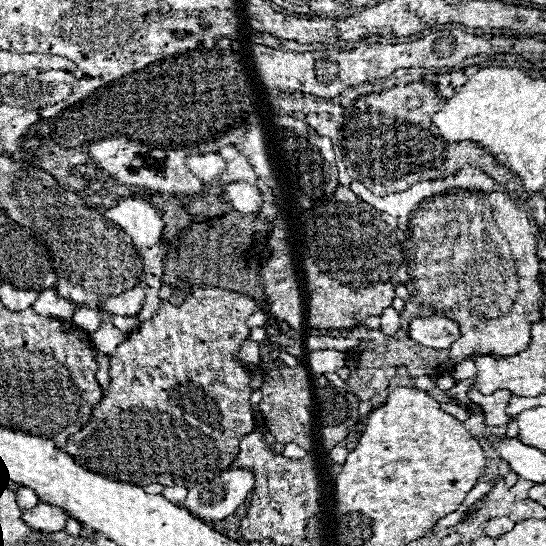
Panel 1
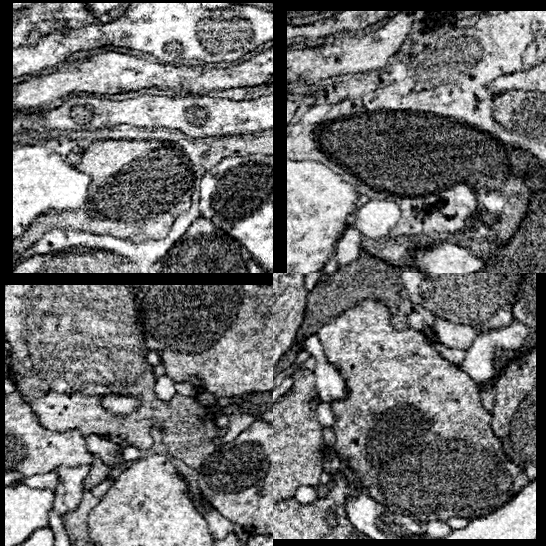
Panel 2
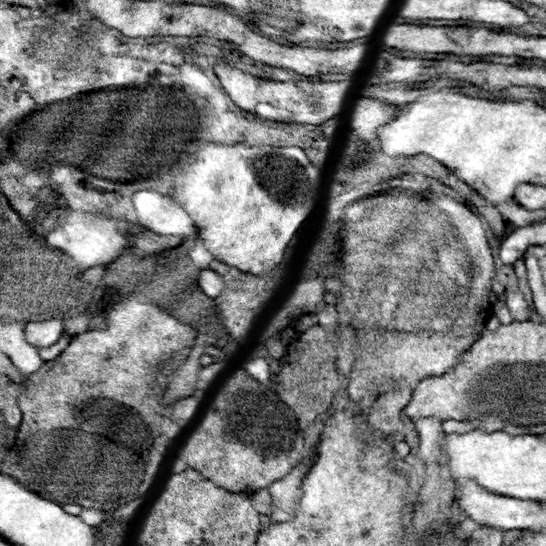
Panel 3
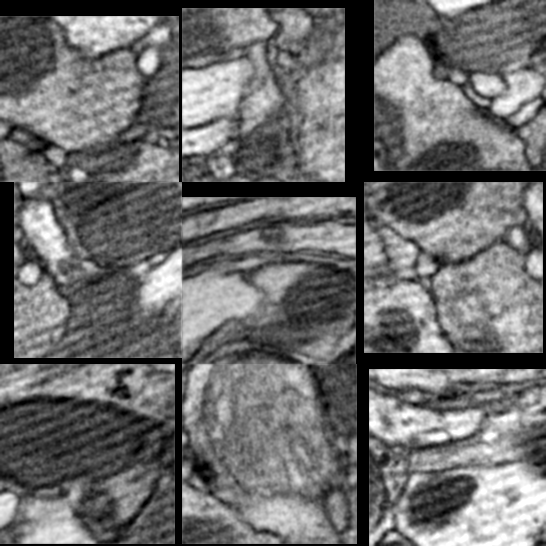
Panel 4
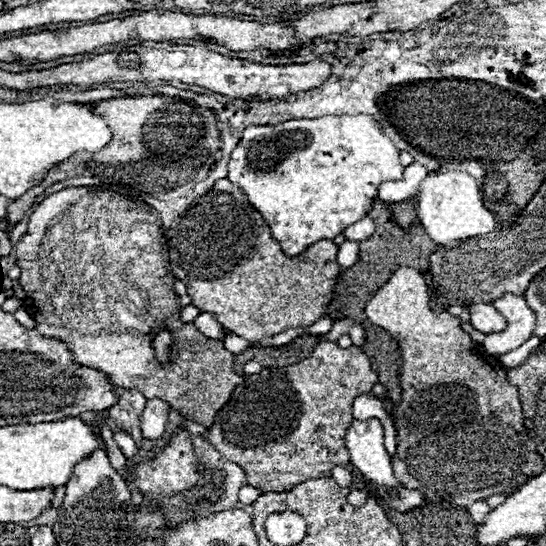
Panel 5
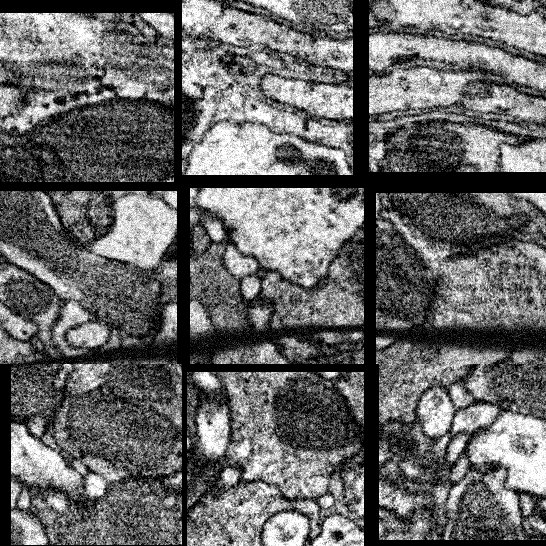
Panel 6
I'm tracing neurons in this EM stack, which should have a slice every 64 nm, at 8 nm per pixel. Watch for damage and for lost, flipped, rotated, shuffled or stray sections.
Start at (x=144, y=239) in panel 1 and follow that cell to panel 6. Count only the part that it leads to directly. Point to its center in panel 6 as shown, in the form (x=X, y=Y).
(x=143, y=227)

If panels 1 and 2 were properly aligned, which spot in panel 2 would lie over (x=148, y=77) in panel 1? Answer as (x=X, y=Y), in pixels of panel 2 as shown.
(x=415, y=125)

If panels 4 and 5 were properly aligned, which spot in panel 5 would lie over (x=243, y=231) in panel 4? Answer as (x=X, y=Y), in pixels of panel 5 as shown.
(x=92, y=57)

